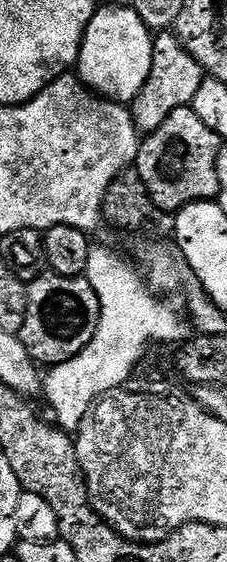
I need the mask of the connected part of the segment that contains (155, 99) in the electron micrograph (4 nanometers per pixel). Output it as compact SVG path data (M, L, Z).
M165 29L152 40L152 64L150 65L150 77L146 77L146 85L142 85L142 93L130 105L132 120L136 130L141 136L149 135L174 109L182 109L194 101L194 93L205 79L206 73L202 65L182 45L179 35Z

